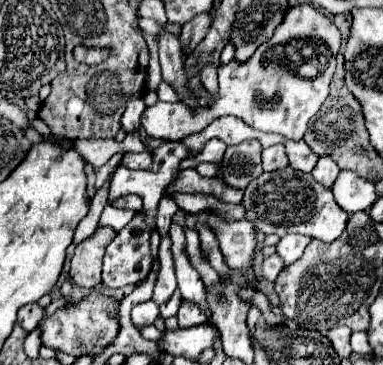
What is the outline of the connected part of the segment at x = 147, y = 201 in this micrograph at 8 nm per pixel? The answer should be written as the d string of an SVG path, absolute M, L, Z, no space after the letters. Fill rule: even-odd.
M160 144L154 152L152 152L152 164L146 170L130 170L124 166L118 166L118 170L114 172L114 178L110 182L110 200L122 196L122 194L138 194L144 200L144 208L146 223L149 226L156 227L156 210L158 210L158 202L160 198L166 194L166 188L178 178L180 170L180 162L184 158L190 156L188 146L184 144Z

